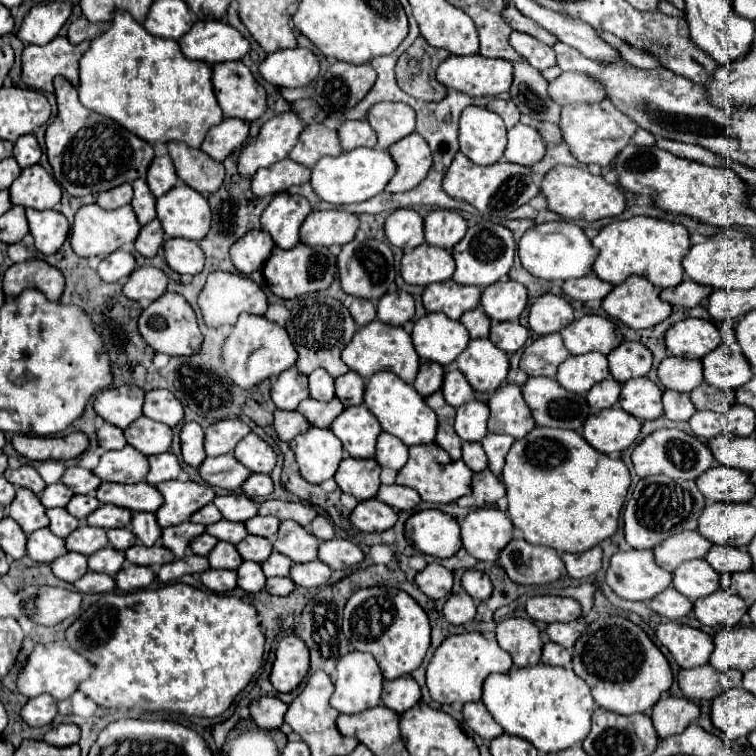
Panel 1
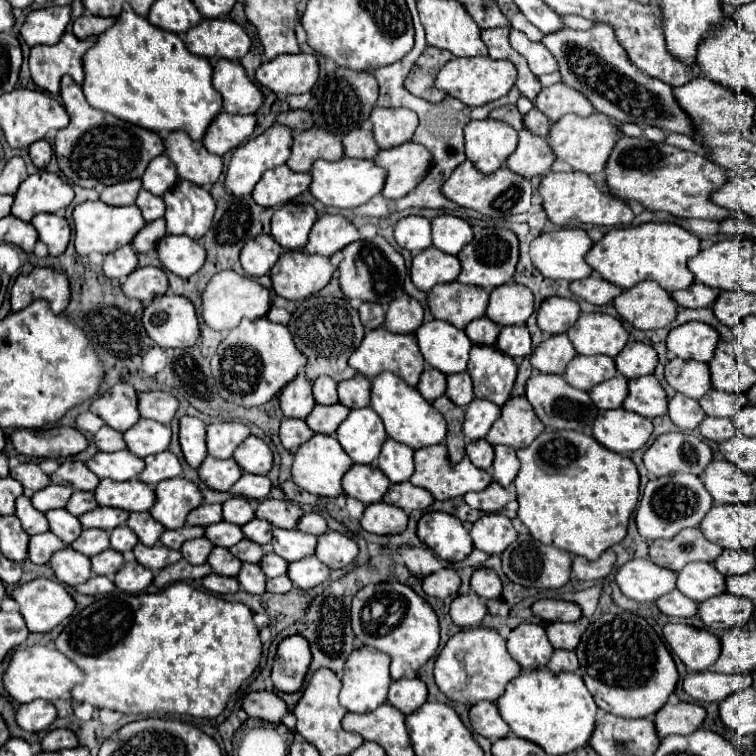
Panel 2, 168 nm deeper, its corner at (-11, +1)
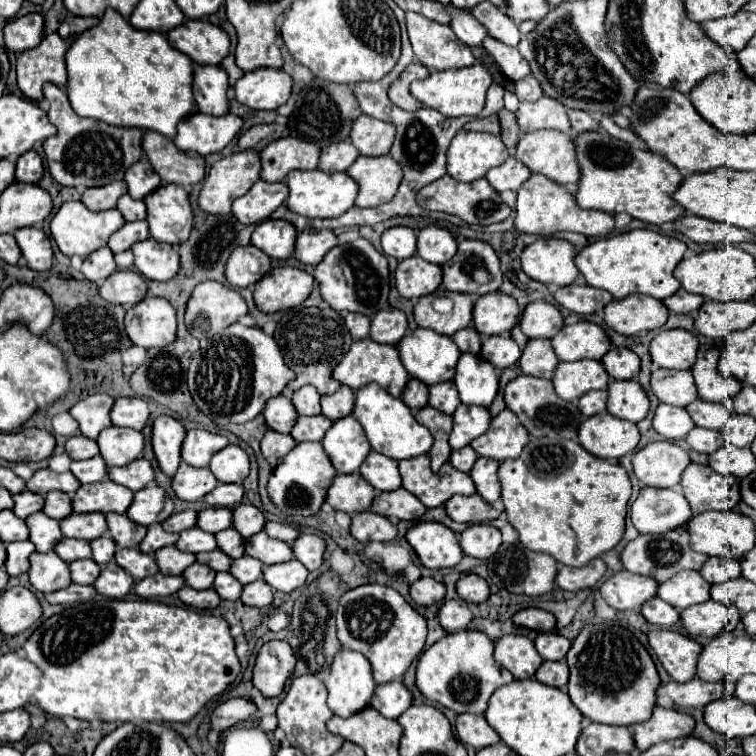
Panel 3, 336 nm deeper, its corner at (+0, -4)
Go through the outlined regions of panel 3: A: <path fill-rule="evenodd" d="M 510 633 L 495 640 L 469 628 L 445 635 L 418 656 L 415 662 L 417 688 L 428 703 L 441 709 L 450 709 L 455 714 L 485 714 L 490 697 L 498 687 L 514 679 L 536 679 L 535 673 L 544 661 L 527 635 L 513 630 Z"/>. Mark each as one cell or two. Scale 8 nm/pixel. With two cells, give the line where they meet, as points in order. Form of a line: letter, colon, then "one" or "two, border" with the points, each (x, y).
A: two, border (495, 640), (493, 642), (493, 658), (506, 668), (514, 678)

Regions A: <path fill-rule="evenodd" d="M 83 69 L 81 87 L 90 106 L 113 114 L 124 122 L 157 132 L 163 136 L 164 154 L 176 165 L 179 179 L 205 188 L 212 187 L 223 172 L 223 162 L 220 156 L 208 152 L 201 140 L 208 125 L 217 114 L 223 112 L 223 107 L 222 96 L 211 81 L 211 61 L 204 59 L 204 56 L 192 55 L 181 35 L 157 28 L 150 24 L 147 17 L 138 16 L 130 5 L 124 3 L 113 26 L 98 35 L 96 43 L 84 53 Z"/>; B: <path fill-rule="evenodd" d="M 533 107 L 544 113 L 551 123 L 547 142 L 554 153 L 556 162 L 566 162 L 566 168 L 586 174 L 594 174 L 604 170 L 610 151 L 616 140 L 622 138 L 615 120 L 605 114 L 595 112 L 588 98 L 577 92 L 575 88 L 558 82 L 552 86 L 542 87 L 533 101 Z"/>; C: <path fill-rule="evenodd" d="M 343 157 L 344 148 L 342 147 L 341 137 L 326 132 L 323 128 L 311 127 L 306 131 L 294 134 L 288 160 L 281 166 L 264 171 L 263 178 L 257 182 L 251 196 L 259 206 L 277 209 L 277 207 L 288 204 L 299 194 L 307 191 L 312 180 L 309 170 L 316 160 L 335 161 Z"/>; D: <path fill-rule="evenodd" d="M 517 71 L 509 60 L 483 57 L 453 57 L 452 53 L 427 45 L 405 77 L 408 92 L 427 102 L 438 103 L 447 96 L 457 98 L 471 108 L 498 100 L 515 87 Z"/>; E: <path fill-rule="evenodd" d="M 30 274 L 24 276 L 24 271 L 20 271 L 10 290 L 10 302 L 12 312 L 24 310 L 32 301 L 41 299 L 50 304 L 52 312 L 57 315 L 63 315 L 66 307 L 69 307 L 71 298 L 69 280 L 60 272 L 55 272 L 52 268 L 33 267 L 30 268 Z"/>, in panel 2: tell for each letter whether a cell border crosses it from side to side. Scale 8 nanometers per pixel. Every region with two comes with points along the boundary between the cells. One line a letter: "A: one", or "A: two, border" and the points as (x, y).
A: two, border (163, 136), (167, 132), (182, 129), (193, 139), (200, 141)
B: two, border (595, 112), (585, 116), (570, 112), (551, 123)
C: two, border (284, 163), (294, 171), (308, 172)
D: two, border (452, 56), (437, 72), (433, 80), (433, 84), (447, 94)
E: one

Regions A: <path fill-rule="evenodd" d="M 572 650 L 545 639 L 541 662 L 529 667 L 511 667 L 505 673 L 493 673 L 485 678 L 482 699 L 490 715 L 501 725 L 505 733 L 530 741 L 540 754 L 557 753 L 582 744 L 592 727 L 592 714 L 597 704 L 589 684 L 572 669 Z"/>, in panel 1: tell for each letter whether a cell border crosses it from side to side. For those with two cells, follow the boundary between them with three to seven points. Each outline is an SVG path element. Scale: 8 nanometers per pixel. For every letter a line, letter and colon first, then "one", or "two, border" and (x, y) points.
A: two, border (541, 662), (561, 666), (570, 665)

